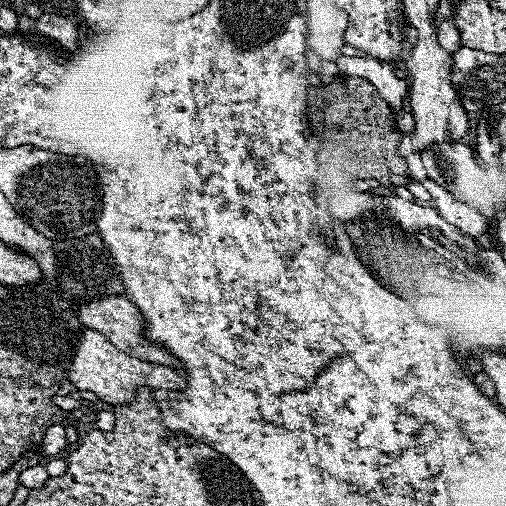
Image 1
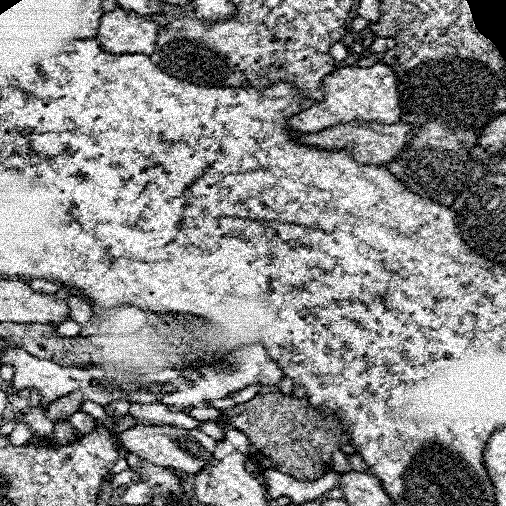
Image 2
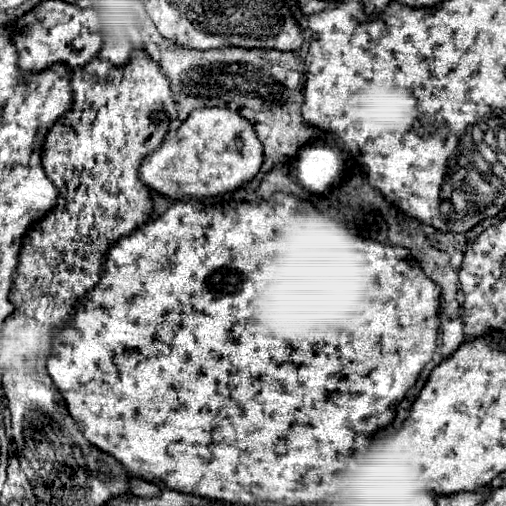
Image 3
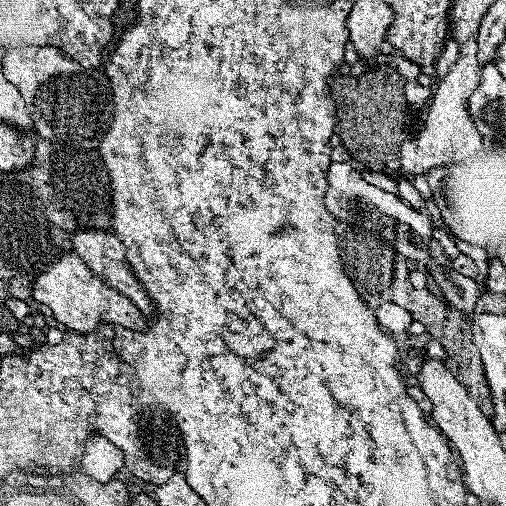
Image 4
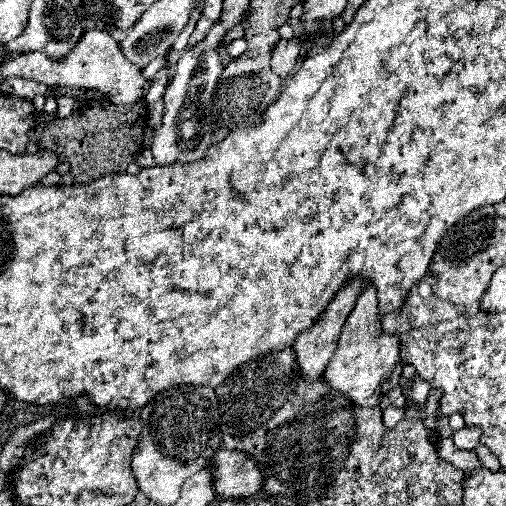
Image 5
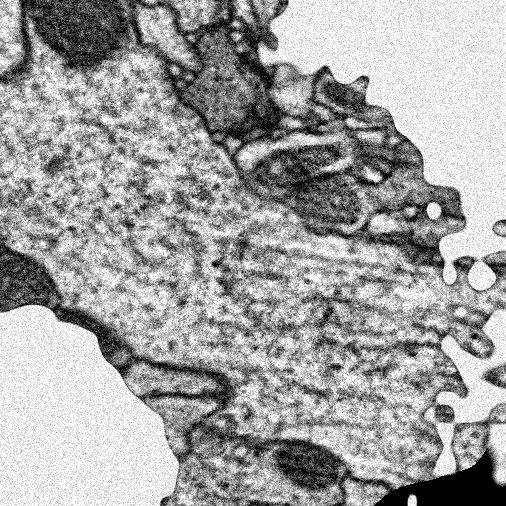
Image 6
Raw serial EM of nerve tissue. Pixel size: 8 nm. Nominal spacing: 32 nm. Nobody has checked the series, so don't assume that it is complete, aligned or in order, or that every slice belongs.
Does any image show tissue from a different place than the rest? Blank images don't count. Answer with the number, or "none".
3

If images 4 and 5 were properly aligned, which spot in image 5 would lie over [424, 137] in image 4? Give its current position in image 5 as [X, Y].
[102, 84]

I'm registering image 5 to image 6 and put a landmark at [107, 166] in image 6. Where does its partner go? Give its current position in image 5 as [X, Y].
[110, 281]

